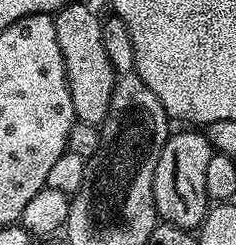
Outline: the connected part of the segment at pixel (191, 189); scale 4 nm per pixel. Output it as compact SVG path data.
M188 130L192 131L169 134L158 157L158 165L154 169L154 205L157 216L163 222L196 229L210 210L210 200L206 193L206 164L214 152L203 130Z

